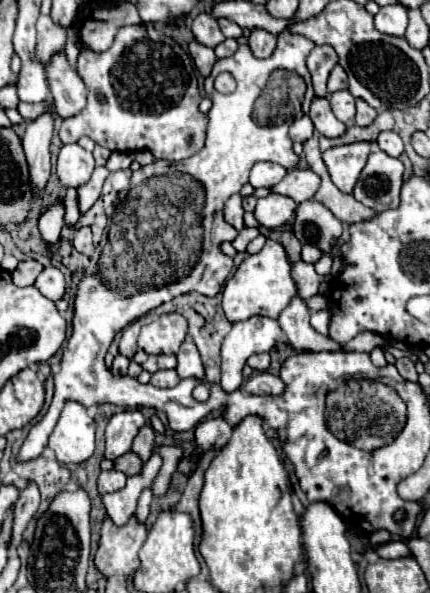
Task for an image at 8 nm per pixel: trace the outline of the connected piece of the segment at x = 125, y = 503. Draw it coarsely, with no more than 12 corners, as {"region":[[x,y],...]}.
{"region":[[153,454],[125,488],[103,496],[117,526],[135,514],[139,494],[151,488],[161,468]]}

